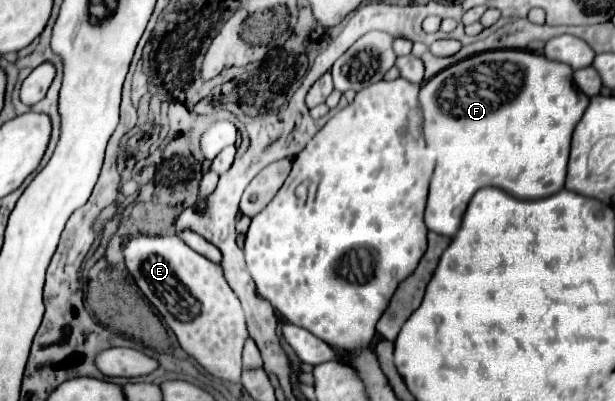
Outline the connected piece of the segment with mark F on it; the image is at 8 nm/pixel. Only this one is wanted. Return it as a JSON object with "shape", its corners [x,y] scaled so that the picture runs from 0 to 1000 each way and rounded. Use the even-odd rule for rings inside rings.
{"shape":[[[793,125],[712,180],[686,209],[680,249],[689,279],[689,349],[709,389],[689,534],[699,579],[735,594],[748,569],[764,494],[787,464],[823,474],[849,499],[888,494],[917,469],[927,344],[956,264],[956,239],[940,219],[933,224],[930,170],[924,160],[859,125]]]}

